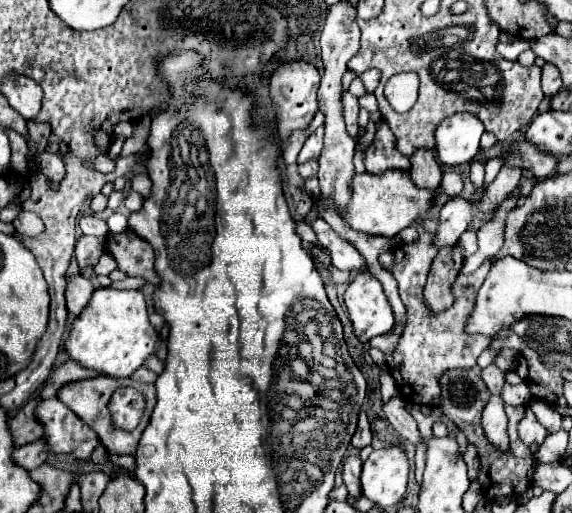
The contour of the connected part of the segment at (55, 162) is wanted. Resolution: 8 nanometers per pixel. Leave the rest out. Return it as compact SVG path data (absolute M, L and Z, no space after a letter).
M42 152L38 156L38 160L40 160L40 172L44 176L48 176L48 180L58 182L58 180L64 178L64 164L62 164L62 158L58 154Z

